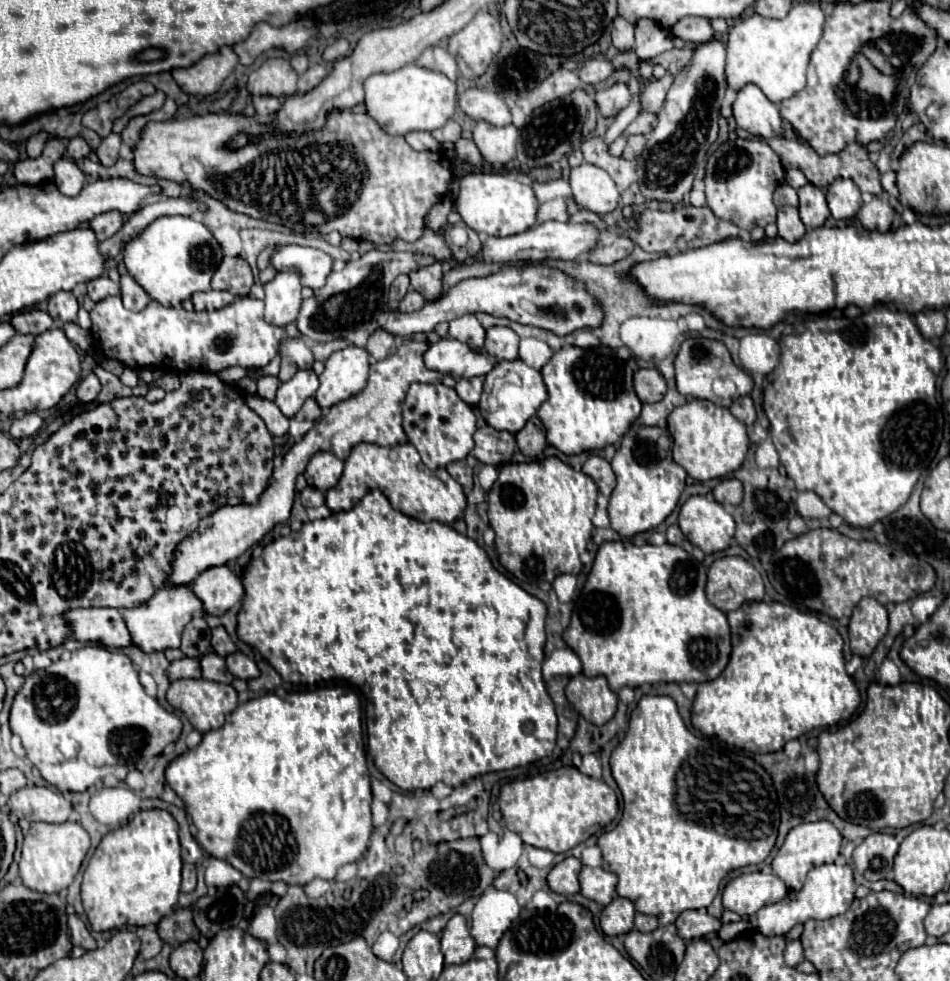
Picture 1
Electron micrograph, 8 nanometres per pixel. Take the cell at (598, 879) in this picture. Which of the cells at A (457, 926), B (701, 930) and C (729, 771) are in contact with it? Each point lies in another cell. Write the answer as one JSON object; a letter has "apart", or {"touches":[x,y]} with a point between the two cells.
{"A":"apart","B":"apart","C":{"touches":[615,875]}}

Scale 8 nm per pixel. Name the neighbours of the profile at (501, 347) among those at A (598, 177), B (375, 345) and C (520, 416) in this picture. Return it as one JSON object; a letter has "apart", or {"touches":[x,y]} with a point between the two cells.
{"A":"apart","B":"apart","C":{"touches":[508,359]}}

